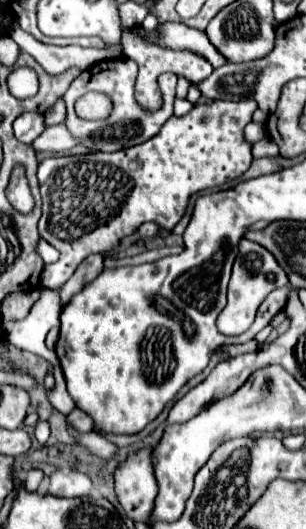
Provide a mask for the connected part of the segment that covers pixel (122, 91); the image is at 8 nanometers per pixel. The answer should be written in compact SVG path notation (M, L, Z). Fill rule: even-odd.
M120 57L120 59L110 59L110 61L100 61L92 67L88 67L86 71L82 71L70 85L70 89L64 93L64 103L66 103L66 119L64 125L66 129L72 133L72 137L78 141L78 145L90 149L90 151L120 151L124 147L134 147L140 145L148 139L152 139L160 127L172 117L172 103L174 103L174 89L176 89L176 75L174 73L162 73L158 77L158 87L162 93L162 107L158 111L148 111L144 107L140 107L140 103L134 97L134 83L136 83L136 75L138 75L138 65L128 59L128 57ZM88 91L98 91L110 97L112 101L112 111L106 119L102 121L84 121L74 113L74 101L88 93Z

